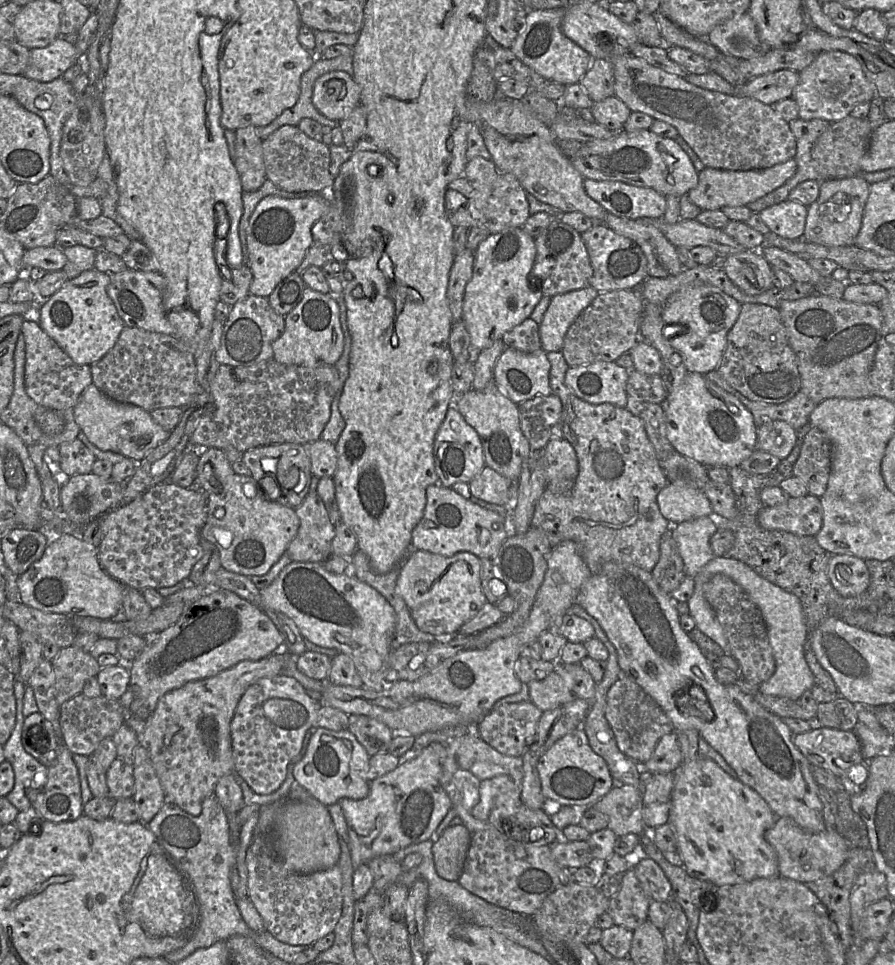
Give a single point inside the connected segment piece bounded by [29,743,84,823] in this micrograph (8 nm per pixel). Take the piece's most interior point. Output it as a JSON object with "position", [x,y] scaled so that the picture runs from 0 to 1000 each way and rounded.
{"position":[67,829]}

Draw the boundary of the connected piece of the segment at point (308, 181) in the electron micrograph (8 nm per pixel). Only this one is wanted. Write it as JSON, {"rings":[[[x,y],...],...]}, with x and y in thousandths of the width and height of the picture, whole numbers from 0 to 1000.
{"rings":[[[317,130],[293,146],[297,183],[314,197],[324,200],[359,200],[372,192],[368,178],[369,154],[344,142],[332,131]]]}

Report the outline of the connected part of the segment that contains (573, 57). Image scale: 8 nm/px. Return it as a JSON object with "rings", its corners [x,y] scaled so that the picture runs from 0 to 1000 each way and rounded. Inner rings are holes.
{"rings":[[[632,7],[591,10],[587,27],[570,51],[584,65],[610,83],[634,89],[647,86],[658,72],[663,60],[629,34],[628,22],[631,11]]]}

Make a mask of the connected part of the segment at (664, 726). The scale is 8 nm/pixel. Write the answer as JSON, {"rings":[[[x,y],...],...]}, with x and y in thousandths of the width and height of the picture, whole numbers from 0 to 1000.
{"rings":[[[704,702],[688,706],[679,715],[676,743],[694,779],[714,793],[728,784],[742,762],[753,758],[750,746],[740,734]]]}

